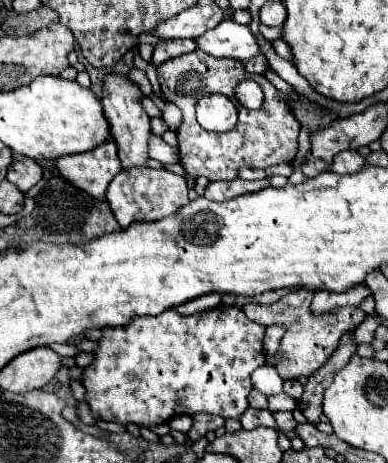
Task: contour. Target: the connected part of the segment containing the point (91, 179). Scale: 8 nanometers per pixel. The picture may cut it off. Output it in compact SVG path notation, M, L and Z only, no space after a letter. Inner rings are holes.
M111 139L91 151L57 159L59 175L97 199L105 199L107 185L121 169L117 147Z

